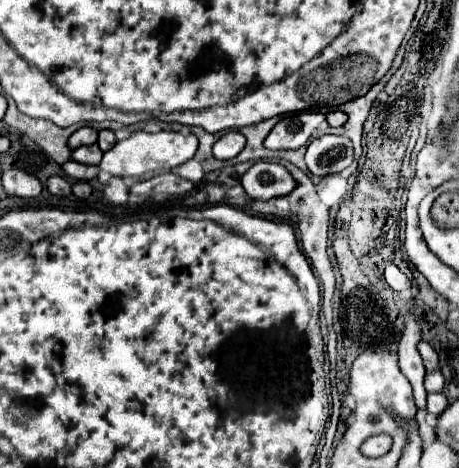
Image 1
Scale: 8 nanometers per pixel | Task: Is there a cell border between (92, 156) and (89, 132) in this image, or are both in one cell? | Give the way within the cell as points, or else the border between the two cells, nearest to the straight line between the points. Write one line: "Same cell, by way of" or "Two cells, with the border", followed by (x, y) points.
Two cells, with the border (71, 151), (77, 147), (97, 144)

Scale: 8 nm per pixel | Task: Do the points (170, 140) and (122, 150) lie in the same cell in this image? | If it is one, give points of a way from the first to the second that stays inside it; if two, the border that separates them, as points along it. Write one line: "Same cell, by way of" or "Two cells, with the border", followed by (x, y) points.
Same cell, by way of (146, 147)

